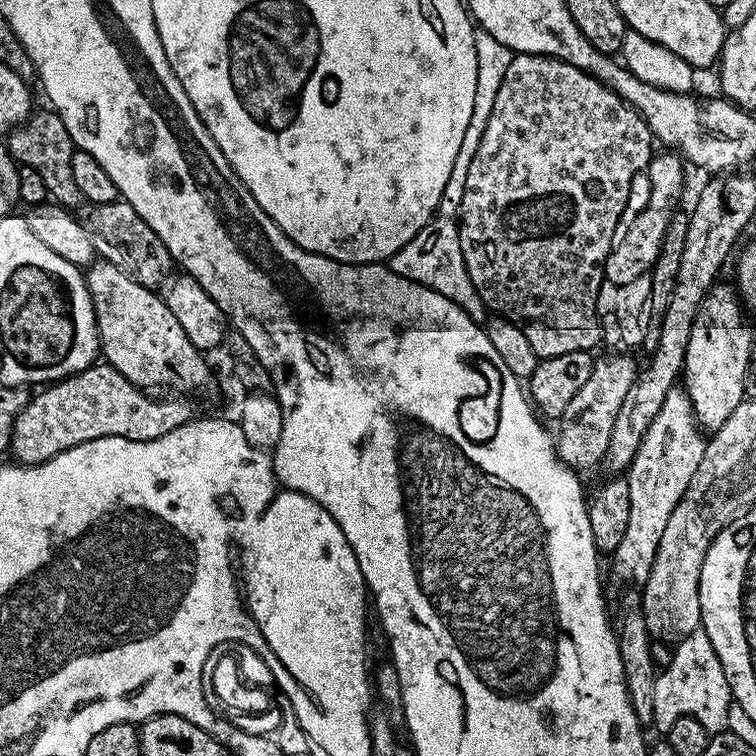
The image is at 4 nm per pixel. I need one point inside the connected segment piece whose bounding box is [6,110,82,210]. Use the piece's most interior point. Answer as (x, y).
(42, 143)

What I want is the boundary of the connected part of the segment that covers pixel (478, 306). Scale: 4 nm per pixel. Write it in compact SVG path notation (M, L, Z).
M477 31L474 38L474 50L478 54L478 86L474 86L474 110L470 113L470 126L466 126L466 135L462 138L462 146L458 146L458 158L454 158L454 170L450 170L450 182L446 182L446 190L442 190L440 205L432 216L432 221L417 236L410 238L402 250L398 250L390 261L394 274L402 278L410 278L454 302L471 320L483 321L486 309L478 290L474 290L474 282L470 282L470 274L466 270L466 262L462 258L460 245L460 203L466 190L466 170L470 170L470 158L474 158L474 150L478 150L478 142L482 142L482 130L486 130L486 122L490 122L490 110L494 110L494 98L498 98L498 86L502 86L502 78L506 78L506 66L510 66L514 53L498 38L490 38L490 34Z

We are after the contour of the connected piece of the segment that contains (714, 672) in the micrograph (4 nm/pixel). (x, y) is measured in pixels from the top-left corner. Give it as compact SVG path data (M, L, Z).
M701 627L675 645L671 662L663 665L657 675L652 724L660 734L667 734L678 718L689 716L698 718L709 734L723 732L728 727L728 711L732 703L732 691L726 682L722 662L718 654L714 654L714 646L710 646L710 638Z

